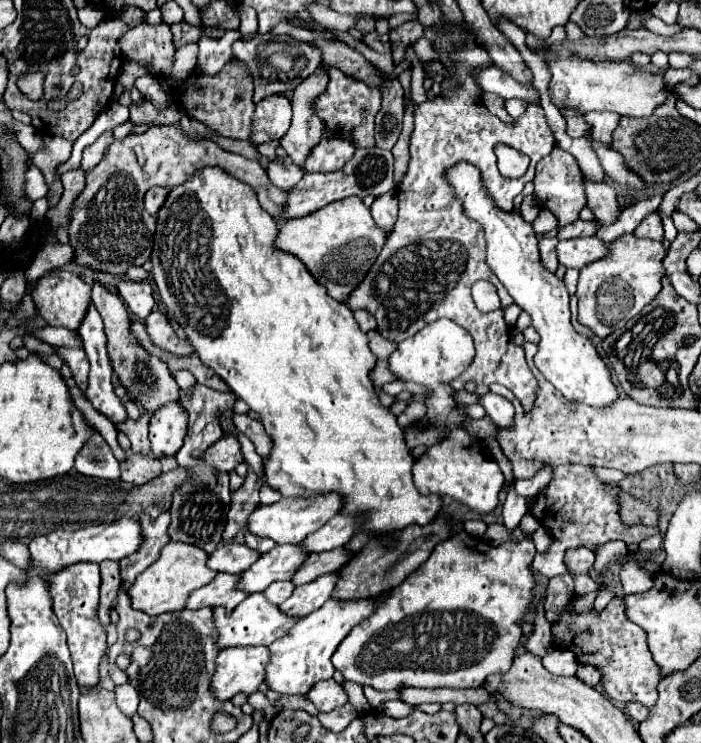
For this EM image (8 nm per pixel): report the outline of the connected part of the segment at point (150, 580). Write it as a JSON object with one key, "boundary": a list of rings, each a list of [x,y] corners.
{"boundary":[[[174,541],[164,545],[160,551],[160,557],[144,573],[140,573],[136,577],[136,581],[128,587],[132,609],[144,611],[150,617],[184,609],[188,595],[194,589],[200,589],[202,585],[210,583],[216,577],[216,571],[206,567],[206,559],[208,559],[208,555],[202,549],[198,549],[196,545],[174,543]]]}

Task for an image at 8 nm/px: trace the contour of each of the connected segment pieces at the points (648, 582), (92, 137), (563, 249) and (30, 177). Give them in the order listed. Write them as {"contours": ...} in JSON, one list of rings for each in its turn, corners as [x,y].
{"contours":[[[[624,561],[624,565],[622,565],[620,581],[624,587],[624,595],[640,593],[640,591],[646,591],[652,587],[652,575],[648,577],[648,573],[638,569],[636,563],[628,563],[628,561]]],[[[110,103],[110,105],[100,113],[100,117],[96,117],[96,121],[92,123],[92,127],[86,129],[86,131],[74,141],[72,157],[70,157],[70,161],[66,161],[66,163],[58,167],[56,171],[58,177],[61,178],[62,174],[68,171],[68,169],[80,165],[80,161],[82,161],[82,149],[84,149],[84,147],[92,145],[106,129],[114,129],[116,125],[120,125],[120,123],[124,123],[124,121],[128,121],[128,107],[122,107],[120,103]]],[[[592,235],[592,237],[584,237],[584,239],[560,241],[556,245],[556,255],[558,255],[560,265],[582,269],[584,265],[606,257],[608,247],[610,247],[610,243],[604,243],[596,235]]],[[[31,165],[25,176],[26,196],[32,201],[45,197],[48,193],[48,185],[42,172],[34,165]]]]}

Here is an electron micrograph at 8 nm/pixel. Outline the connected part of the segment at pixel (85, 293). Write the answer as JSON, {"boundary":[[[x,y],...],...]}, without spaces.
{"boundary":[[[54,271],[50,277],[38,281],[34,301],[48,325],[78,331],[90,305],[90,291],[92,285],[84,283],[78,275]]]}

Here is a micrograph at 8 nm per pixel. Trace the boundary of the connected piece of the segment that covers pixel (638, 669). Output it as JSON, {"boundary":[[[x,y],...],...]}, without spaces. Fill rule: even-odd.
{"boundary":[[[612,599],[600,613],[594,607],[584,613],[576,613],[574,605],[568,603],[558,621],[552,623],[552,639],[554,645],[572,651],[578,663],[592,665],[600,671],[602,687],[610,699],[622,703],[642,703],[648,709],[656,705],[660,669],[652,661],[644,629],[626,617],[624,599]]]}

